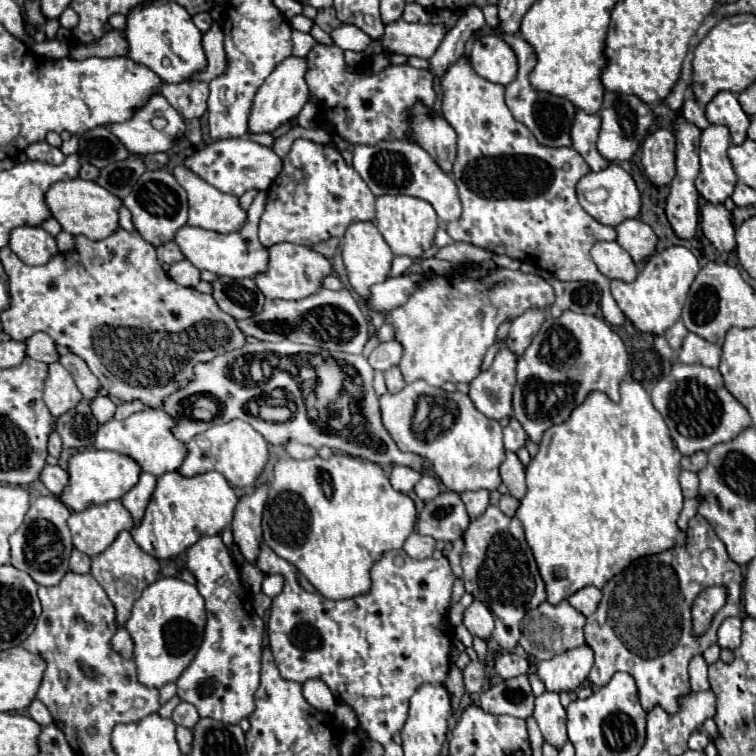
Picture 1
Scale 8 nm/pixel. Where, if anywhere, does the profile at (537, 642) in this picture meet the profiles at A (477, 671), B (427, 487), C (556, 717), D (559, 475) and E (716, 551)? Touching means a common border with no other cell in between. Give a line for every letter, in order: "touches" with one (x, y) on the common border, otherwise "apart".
A: apart
B: apart
C: apart
D: touches (555, 604)
E: touches (583, 631)

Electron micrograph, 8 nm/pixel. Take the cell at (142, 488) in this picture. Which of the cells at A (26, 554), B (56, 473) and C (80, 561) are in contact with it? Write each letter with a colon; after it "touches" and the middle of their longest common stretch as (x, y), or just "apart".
A: apart
B: apart
C: apart

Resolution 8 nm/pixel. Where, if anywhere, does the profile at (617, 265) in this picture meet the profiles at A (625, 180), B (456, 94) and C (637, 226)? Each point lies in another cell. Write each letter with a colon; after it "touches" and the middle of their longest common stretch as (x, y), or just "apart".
A: apart
B: touches (593, 260)
C: touches (627, 253)

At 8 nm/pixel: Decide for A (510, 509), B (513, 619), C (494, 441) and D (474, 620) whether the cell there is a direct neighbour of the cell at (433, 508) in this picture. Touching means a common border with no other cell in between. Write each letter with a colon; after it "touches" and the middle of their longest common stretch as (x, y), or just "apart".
A: apart
B: touches (466, 529)
C: touches (451, 490)
D: apart

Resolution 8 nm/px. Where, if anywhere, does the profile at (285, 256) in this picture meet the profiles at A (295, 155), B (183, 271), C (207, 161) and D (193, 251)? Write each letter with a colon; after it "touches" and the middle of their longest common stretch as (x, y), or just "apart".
A: touches (291, 243)
B: apart
C: apart
D: touches (267, 265)

